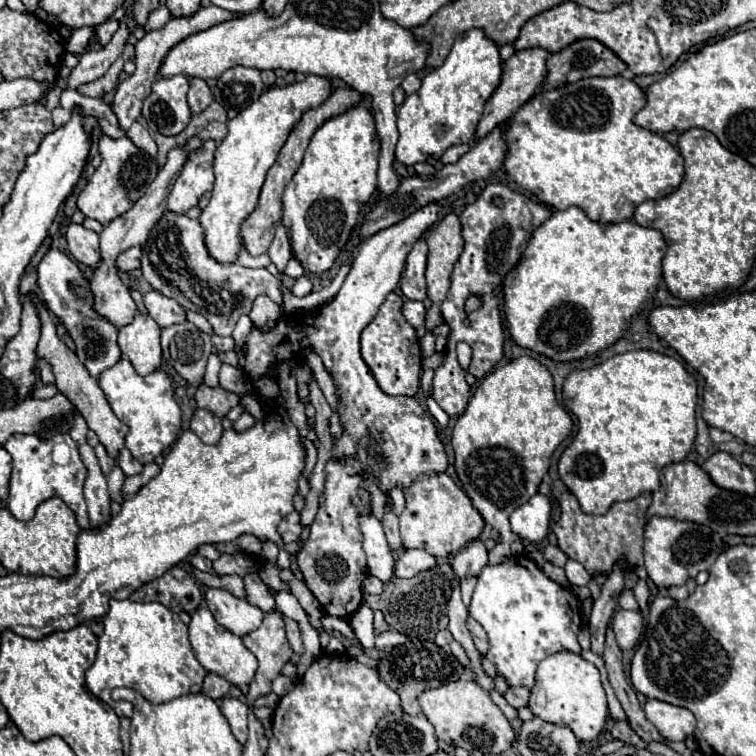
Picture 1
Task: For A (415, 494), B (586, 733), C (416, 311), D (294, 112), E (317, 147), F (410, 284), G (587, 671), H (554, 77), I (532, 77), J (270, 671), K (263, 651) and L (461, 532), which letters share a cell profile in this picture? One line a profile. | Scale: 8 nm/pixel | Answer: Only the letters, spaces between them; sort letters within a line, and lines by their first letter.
A L
B G
C
D
E
F
H
I
J K

